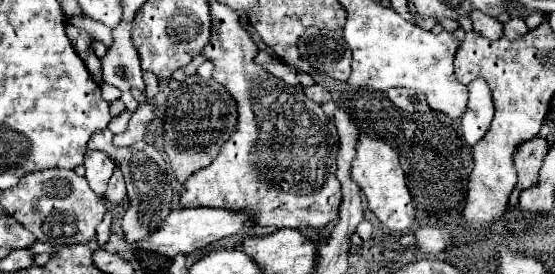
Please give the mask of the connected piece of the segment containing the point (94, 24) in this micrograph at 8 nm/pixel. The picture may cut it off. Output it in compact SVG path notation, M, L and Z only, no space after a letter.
M86 17L86 27L84 27L84 30L107 47L110 47L113 43L112 30L100 22Z

